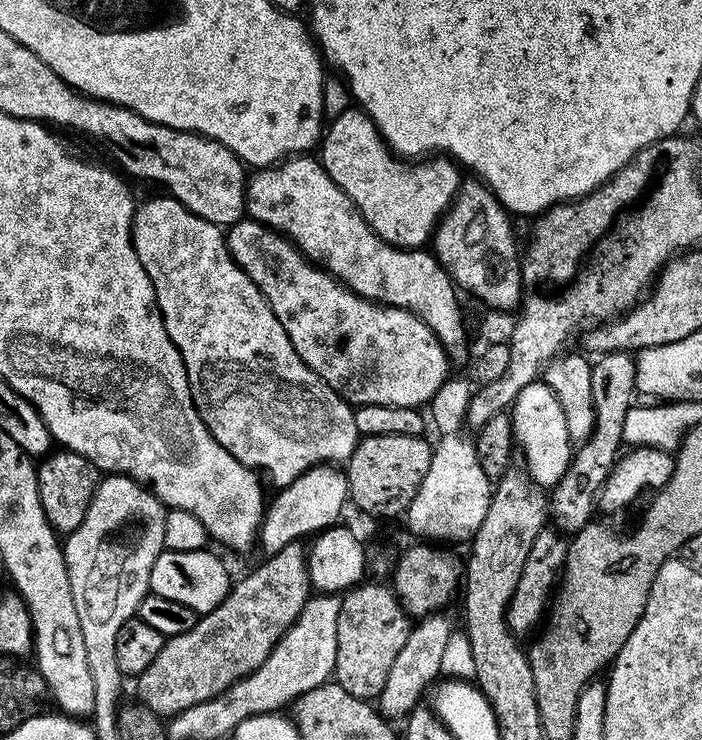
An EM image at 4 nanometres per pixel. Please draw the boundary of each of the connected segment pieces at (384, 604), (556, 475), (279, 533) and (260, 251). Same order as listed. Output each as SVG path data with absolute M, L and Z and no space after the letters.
M361 583L343 593L340 601L334 683L342 686L346 694L354 694L354 698L372 702L379 697L382 686L386 686L386 674L390 674L394 658L398 658L402 646L406 646L410 617L387 583L368 583Z
M537 382L520 391L510 409L512 417L512 435L515 447L524 455L522 461L531 480L538 487L551 490L566 474L572 461L574 442L570 438L570 430L566 430L566 414L562 414L562 406L558 406L558 398L550 390L550 386Z
M316 465L274 495L273 502L271 499L265 509L258 533L259 547L262 546L267 557L280 552L282 547L303 539L302 536L318 534L339 521L337 519L349 499L347 475L333 465Z
M245 218L227 229L226 243L232 261L252 279L254 286L258 286L258 290L266 298L270 310L278 318L278 322L282 322L282 330L286 330L298 358L302 358L302 362L306 366L310 366L310 370L314 370L314 374L318 374L318 378L322 378L328 383L349 404L353 406L377 404L378 406L420 408L434 398L435 392L449 378L450 371L444 365L444 360L446 361L444 347L440 345L440 340L432 333L430 326L426 326L426 322L419 320L407 308L390 308L386 304L374 304L371 300L363 300L361 296L355 296L342 281L336 280L323 267L313 264L283 232L276 232L272 228L267 228L265 224L258 223L257 220Z

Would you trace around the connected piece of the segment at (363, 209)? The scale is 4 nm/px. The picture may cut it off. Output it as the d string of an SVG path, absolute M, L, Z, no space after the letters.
M359 106L347 108L330 121L322 136L318 159L326 174L366 218L374 234L395 248L423 249L462 183L461 169L447 155L436 154L415 162L397 158Z

